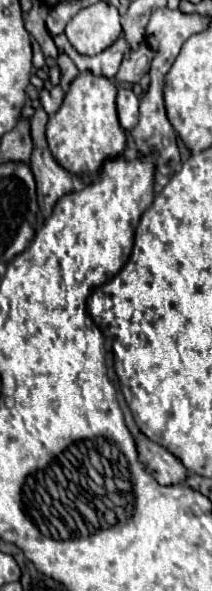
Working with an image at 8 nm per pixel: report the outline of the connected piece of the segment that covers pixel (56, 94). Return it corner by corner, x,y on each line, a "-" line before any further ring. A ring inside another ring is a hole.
62,87
44,89
44,91
40,93
40,103
42,103
42,107
46,109
48,115
52,115
52,113
56,113
56,111
60,109
62,99
64,99
64,91
62,91

